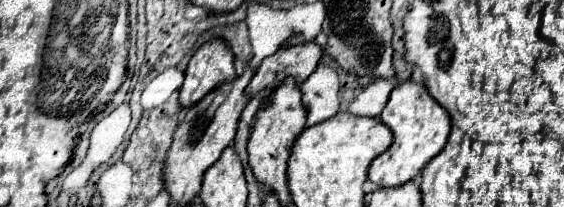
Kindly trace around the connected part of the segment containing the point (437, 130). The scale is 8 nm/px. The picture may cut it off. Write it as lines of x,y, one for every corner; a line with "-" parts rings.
413,77
399,83
389,97
381,113
381,123
385,123
393,133
393,143
387,151
377,155
369,167
369,181
375,187
395,187
403,185
417,177
417,173
433,159
445,145
451,129
449,113
429,95
423,81
415,81

